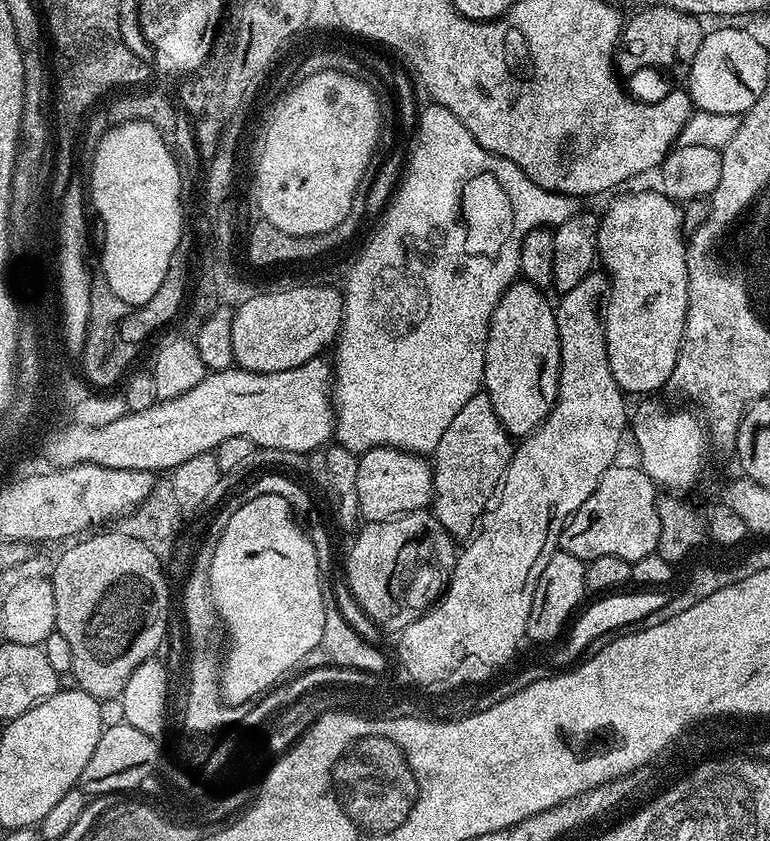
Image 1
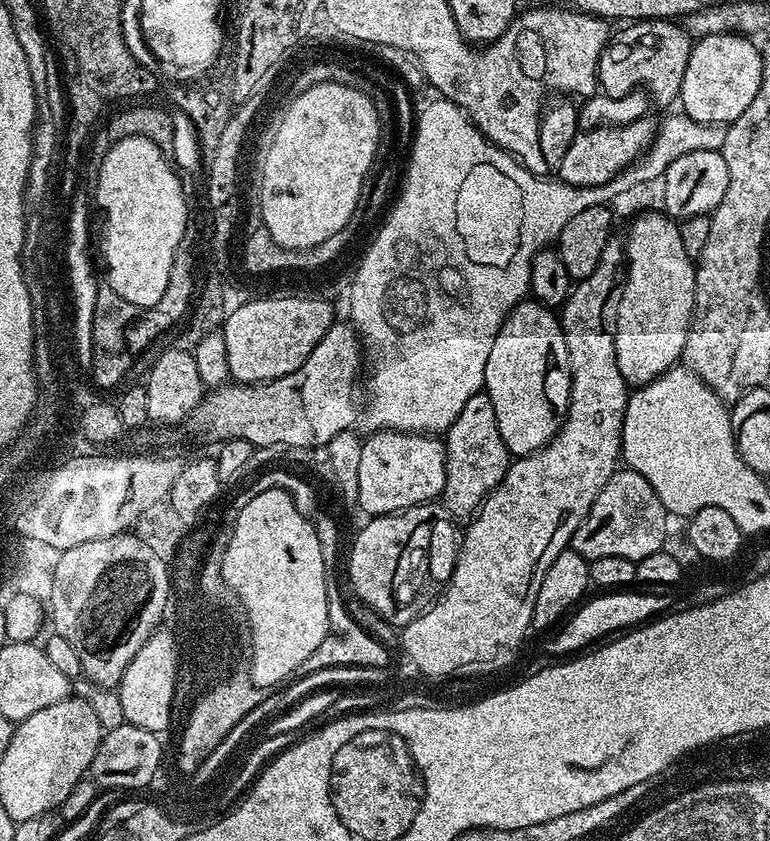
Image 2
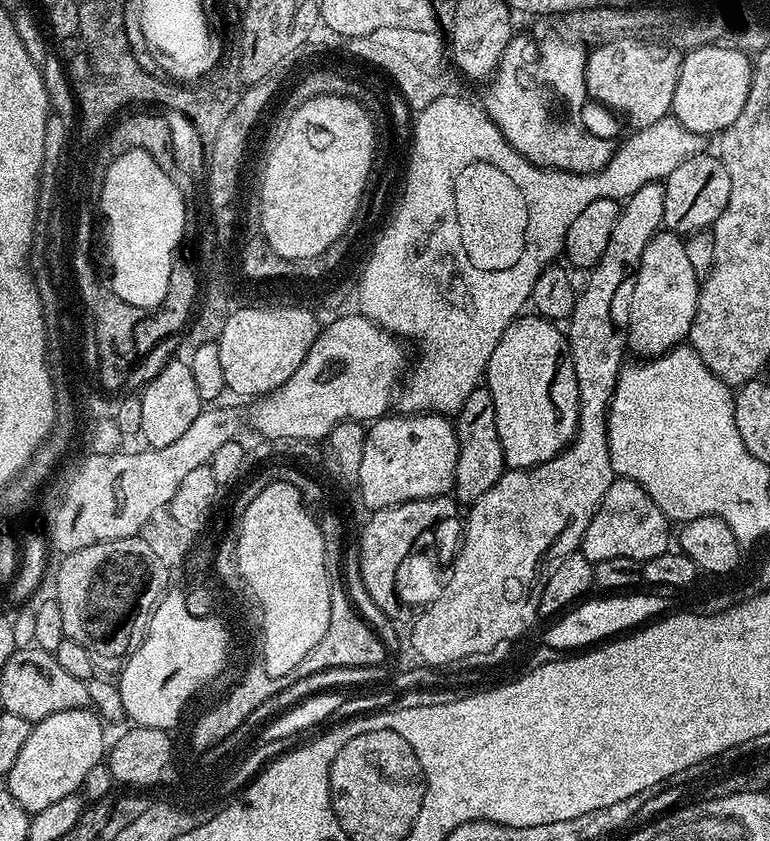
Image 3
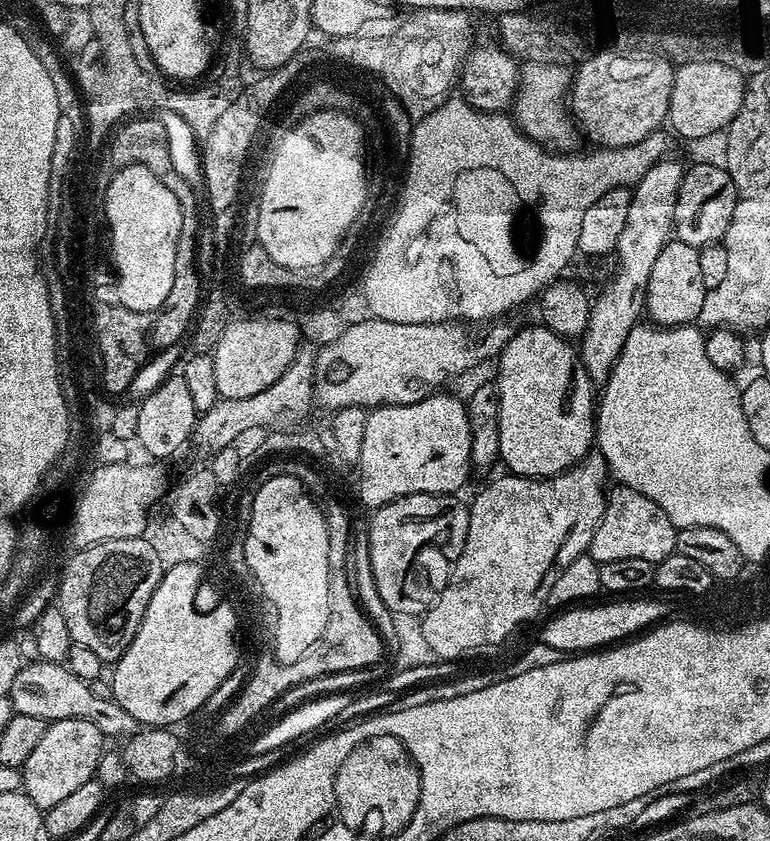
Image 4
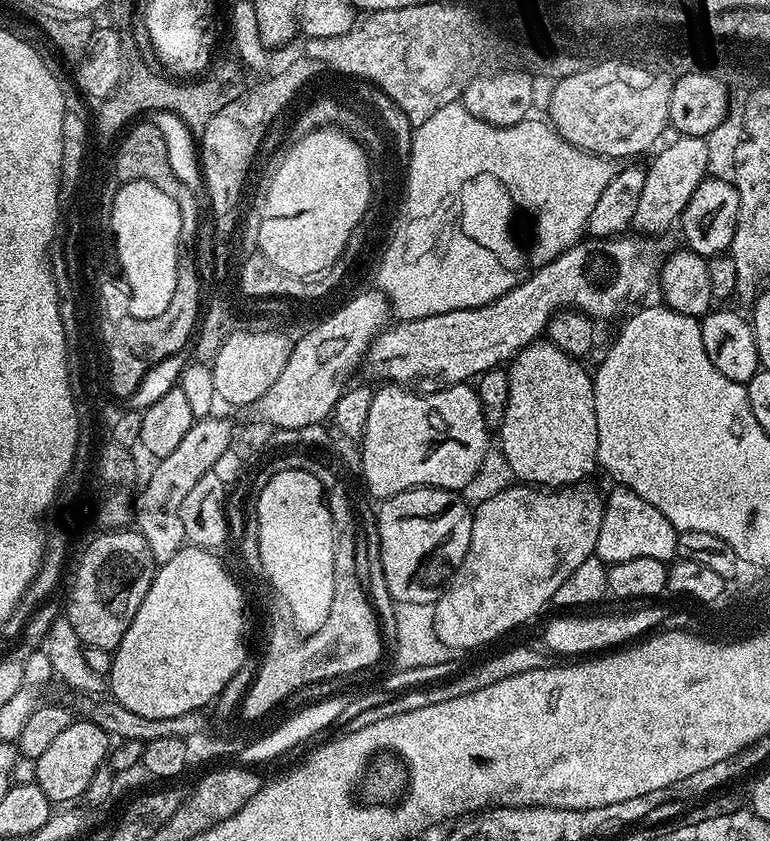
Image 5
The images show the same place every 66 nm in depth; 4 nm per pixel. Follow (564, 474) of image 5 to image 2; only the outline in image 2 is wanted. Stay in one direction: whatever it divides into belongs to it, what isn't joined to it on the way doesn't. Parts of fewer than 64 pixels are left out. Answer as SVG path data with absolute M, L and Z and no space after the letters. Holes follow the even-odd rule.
M521 300L508 313L494 346L490 346L483 386L494 406L498 434L506 442L509 457L529 456L558 434L568 413L571 385L570 354L559 315L538 300Z

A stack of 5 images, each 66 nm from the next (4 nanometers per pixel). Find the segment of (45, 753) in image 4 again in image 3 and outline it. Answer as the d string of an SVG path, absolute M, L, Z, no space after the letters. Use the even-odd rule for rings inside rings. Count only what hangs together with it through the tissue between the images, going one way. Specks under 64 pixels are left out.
M88 708L62 710L58 714L50 714L45 720L35 721L6 777L7 790L18 806L31 814L46 810L46 806L58 802L58 798L77 795L86 774L105 759L104 730L100 716Z

